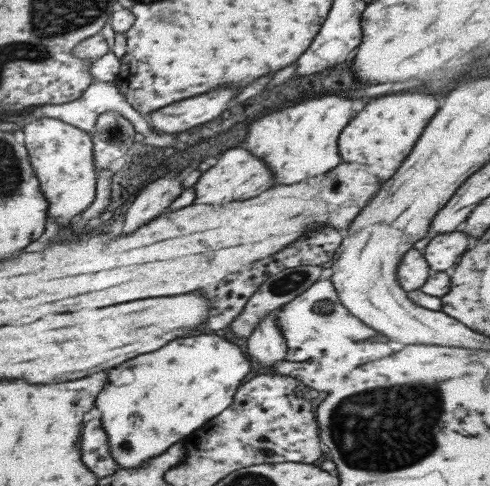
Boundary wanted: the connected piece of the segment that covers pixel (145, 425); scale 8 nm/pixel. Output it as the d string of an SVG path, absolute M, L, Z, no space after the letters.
M213 334L171 340L155 352L111 368L95 400L95 408L101 412L101 428L109 440L111 460L119 464L119 470L135 470L147 458L163 454L179 438L227 408L247 372L249 356Z

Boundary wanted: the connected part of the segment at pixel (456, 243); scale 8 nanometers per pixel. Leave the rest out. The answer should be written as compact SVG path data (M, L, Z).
M451 232L433 236L431 242L423 250L423 258L429 264L431 274L435 272L453 272L453 266L457 264L459 256L463 256L465 246L469 244L469 236L463 232Z

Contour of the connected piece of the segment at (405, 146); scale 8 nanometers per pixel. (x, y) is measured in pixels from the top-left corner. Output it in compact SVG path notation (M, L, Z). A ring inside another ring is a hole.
M405 92L371 100L339 134L337 150L343 162L359 162L373 180L387 180L413 148L429 118L437 112L437 102L429 94Z

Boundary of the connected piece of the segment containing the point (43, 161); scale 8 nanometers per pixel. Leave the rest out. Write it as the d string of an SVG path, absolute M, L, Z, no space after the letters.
M39 118L23 124L25 150L39 180L39 190L47 202L47 216L55 224L67 226L73 216L81 216L97 194L97 168L93 164L93 142L87 132L53 118Z

